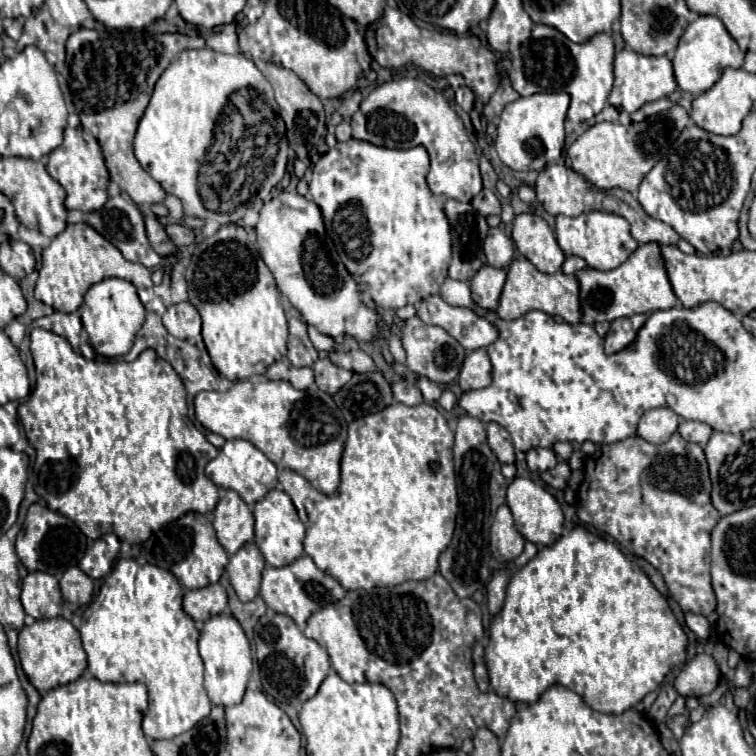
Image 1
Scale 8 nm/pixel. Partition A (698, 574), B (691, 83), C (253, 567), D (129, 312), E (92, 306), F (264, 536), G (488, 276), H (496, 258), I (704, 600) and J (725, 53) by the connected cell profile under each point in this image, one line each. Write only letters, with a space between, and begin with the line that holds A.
A I
B J
C
D E
F
G
H

